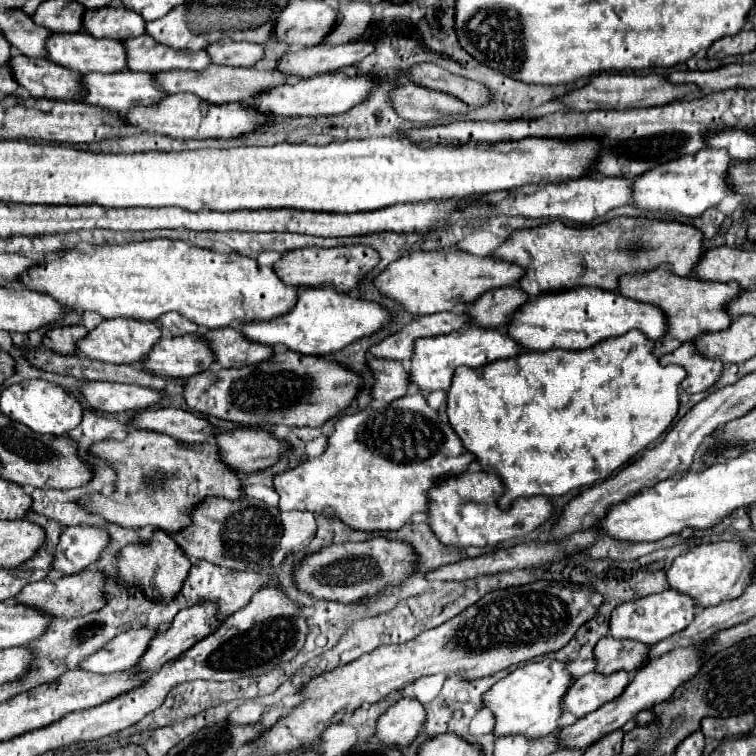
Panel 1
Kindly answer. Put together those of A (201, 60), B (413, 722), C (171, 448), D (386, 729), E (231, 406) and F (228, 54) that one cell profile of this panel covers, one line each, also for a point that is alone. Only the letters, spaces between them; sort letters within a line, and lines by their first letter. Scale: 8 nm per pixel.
A
B D
C
E
F

